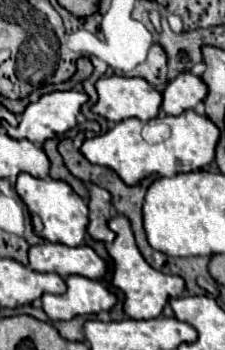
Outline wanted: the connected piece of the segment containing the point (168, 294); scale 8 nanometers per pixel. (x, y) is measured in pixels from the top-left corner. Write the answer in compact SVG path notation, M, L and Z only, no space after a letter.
M116 215L108 221L108 227L116 233L116 239L110 247L110 257L114 261L114 277L112 277L112 285L118 287L124 295L124 313L132 319L154 319L162 313L164 305L174 299L180 297L184 293L184 279L180 279L178 275L166 275L162 271L156 271L154 267L150 267L140 249L136 247L132 229L130 229L130 221L124 215Z

